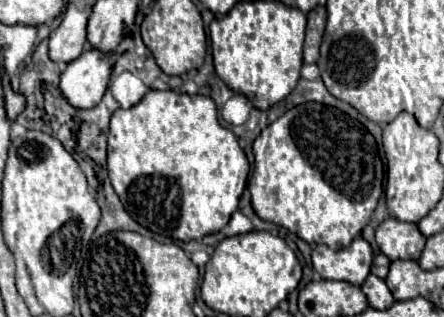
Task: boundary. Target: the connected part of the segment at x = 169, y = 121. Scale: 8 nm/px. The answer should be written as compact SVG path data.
M149 90L139 104L131 106L131 108L119 108L113 114L113 118L111 118L111 132L109 132L109 146L107 146L107 170L109 170L111 184L113 184L115 192L119 194L125 210L141 226L145 226L153 234L189 242L189 240L201 240L203 236L219 232L223 226L227 226L227 222L229 222L231 214L237 210L239 198L241 198L241 194L245 190L247 176L249 176L249 160L247 160L243 148L239 146L237 136L231 130L227 130L227 128L223 128L219 124L219 120L217 120L217 106L215 106L215 102L209 96L203 96L203 94L193 94L191 96L191 94L179 94L179 92L173 92L173 90Z

